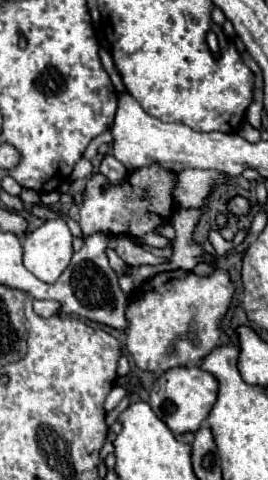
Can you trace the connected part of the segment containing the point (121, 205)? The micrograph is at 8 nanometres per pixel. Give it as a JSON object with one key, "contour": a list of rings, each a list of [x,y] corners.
{"contour":[[[147,165],[147,167],[135,169],[127,173],[125,181],[119,185],[109,183],[107,177],[101,173],[93,175],[85,187],[85,201],[83,201],[81,219],[79,219],[83,237],[89,237],[93,233],[105,233],[113,237],[117,235],[133,237],[141,245],[149,245],[157,249],[171,245],[171,239],[159,235],[157,229],[173,213],[175,183],[177,183],[177,173],[161,165]]]}

